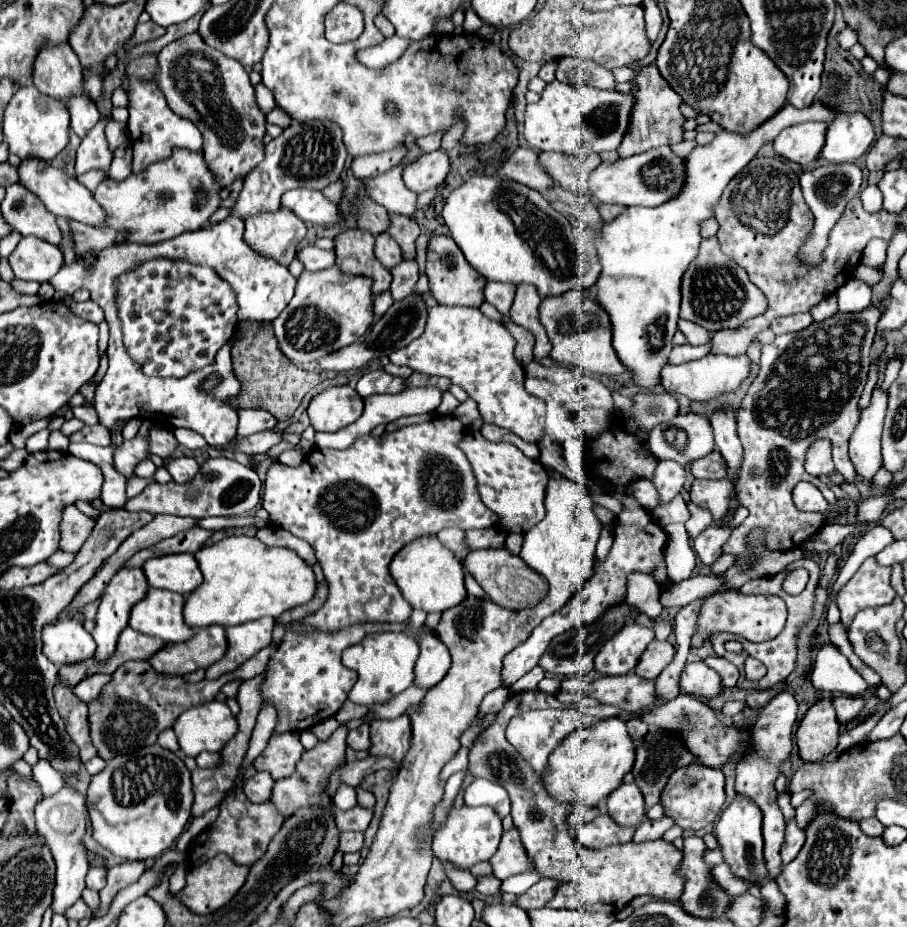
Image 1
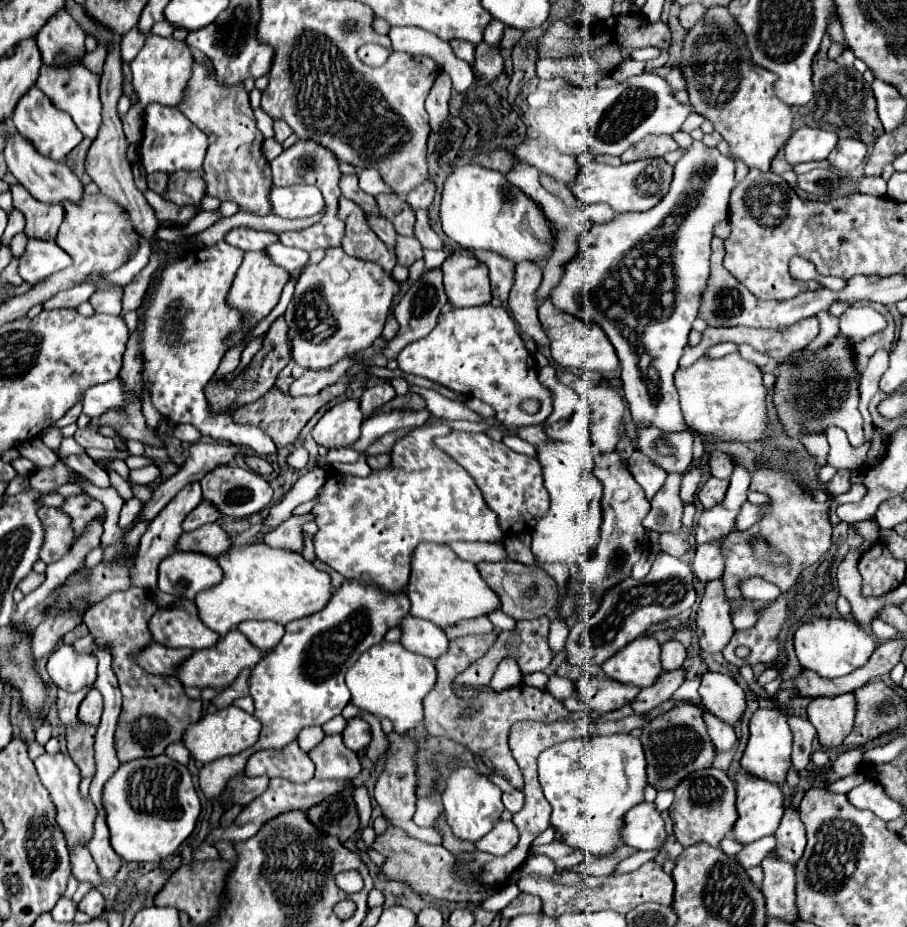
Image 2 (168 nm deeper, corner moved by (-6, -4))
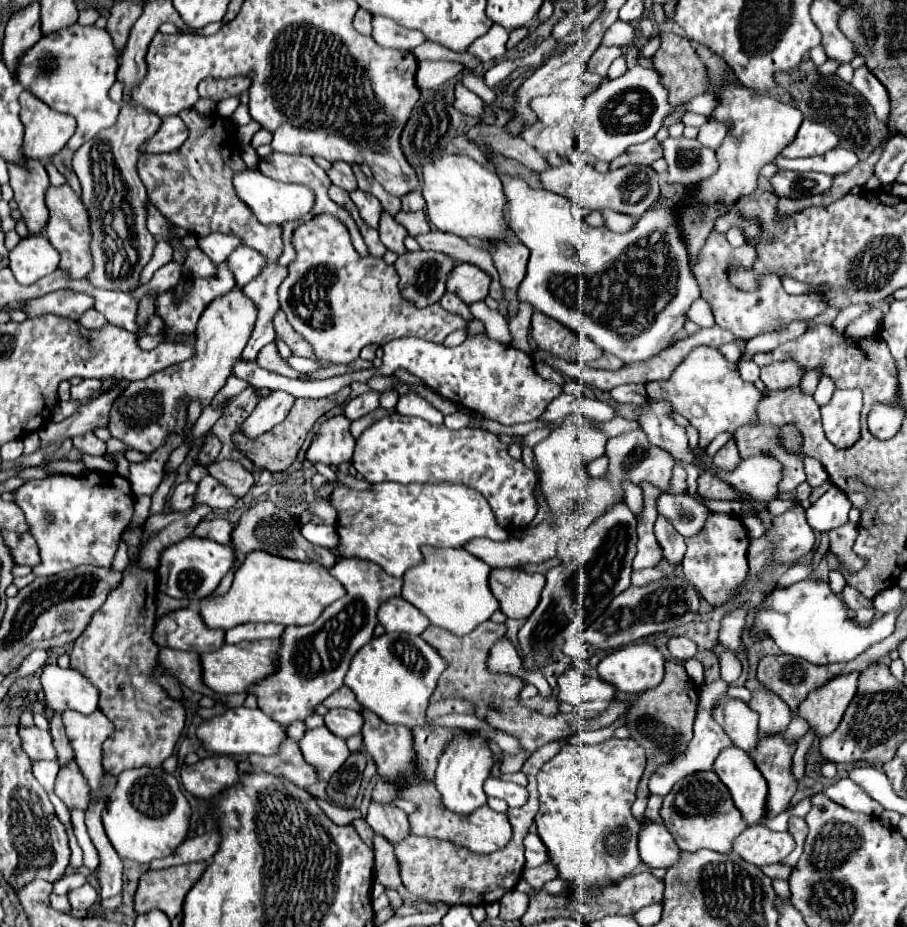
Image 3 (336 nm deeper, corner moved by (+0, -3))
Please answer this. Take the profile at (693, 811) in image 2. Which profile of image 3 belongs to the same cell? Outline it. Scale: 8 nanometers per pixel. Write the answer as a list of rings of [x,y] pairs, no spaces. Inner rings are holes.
[[[697,771],[675,783],[673,791],[663,799],[661,817],[681,851],[711,849],[727,853],[731,851],[733,839],[747,829],[739,809],[733,805],[731,793],[717,779],[715,771]]]

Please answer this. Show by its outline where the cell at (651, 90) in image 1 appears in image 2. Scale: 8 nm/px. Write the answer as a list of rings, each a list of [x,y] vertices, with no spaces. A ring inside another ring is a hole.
[[[647,136],[645,140],[641,140],[637,146],[629,148],[629,152],[625,152],[621,156],[623,162],[635,162],[641,158],[661,158],[667,152],[677,150],[677,142],[671,136]]]

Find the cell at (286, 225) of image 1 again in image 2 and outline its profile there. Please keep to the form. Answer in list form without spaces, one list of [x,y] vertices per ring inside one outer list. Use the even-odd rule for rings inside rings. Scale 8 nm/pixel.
[[[263,250],[261,252],[247,252],[245,254],[245,260],[243,260],[241,268],[237,270],[237,276],[233,280],[233,286],[231,286],[229,294],[227,294],[227,304],[231,308],[235,308],[235,310],[241,312],[241,330],[231,332],[227,336],[227,346],[229,348],[241,344],[255,330],[255,326],[265,316],[269,316],[269,312],[277,306],[277,302],[281,298],[281,290],[283,290],[283,286],[287,282],[289,282],[289,274],[287,272],[279,272],[279,268],[273,268],[269,264],[269,260],[265,260]]]

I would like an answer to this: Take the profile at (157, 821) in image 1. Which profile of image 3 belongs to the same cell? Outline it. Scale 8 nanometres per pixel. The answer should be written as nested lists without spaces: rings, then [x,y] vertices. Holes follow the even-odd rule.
[[[137,767],[123,771],[115,791],[109,795],[107,809],[103,811],[103,827],[111,845],[121,859],[137,863],[149,863],[173,853],[187,837],[189,821],[191,805],[175,775],[163,771],[163,767]]]

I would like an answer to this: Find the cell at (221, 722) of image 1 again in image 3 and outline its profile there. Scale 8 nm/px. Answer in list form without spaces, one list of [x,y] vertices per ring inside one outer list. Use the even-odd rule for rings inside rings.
[[[233,707],[225,711],[223,715],[217,715],[213,719],[205,719],[197,727],[197,739],[201,747],[211,755],[273,755],[281,741],[287,739],[287,733],[279,723],[275,723],[271,717],[267,717],[261,709],[249,709],[249,707]]]

